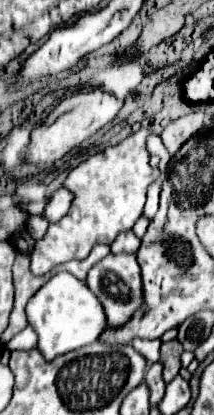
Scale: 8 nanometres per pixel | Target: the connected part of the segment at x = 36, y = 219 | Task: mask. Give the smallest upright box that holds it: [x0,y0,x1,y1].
[27,214,49,240]

